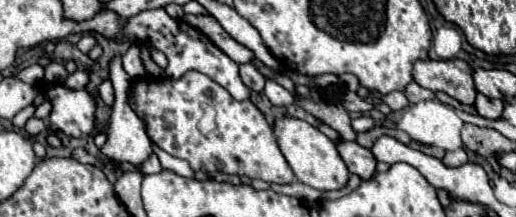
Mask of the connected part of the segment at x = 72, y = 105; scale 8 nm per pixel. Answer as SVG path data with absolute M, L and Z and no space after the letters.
M55 85L55 91L47 91L47 99L53 103L51 131L65 133L71 137L83 137L95 133L95 101L91 95L81 91L71 91L63 85Z

